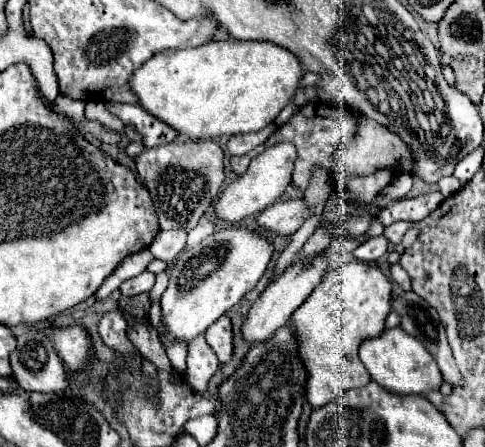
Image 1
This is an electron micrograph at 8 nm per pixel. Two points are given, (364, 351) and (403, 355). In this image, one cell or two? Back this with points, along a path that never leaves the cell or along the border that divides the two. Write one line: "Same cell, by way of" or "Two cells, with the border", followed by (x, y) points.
Same cell, by way of (386, 343), (400, 356)

